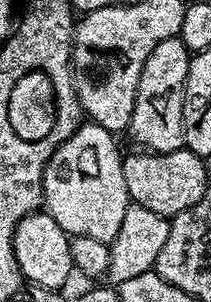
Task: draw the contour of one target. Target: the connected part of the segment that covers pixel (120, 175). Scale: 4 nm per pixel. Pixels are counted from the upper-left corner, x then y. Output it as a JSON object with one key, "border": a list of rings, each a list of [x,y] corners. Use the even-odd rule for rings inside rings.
{"border":[[[85,121],[80,124],[70,138],[50,157],[44,167],[44,202],[46,213],[58,221],[58,225],[70,237],[94,237],[94,241],[111,244],[112,238],[122,225],[122,217],[126,217],[126,209],[130,206],[126,177],[124,176],[124,160],[122,150],[116,144],[117,136],[107,131],[102,125]]]}

